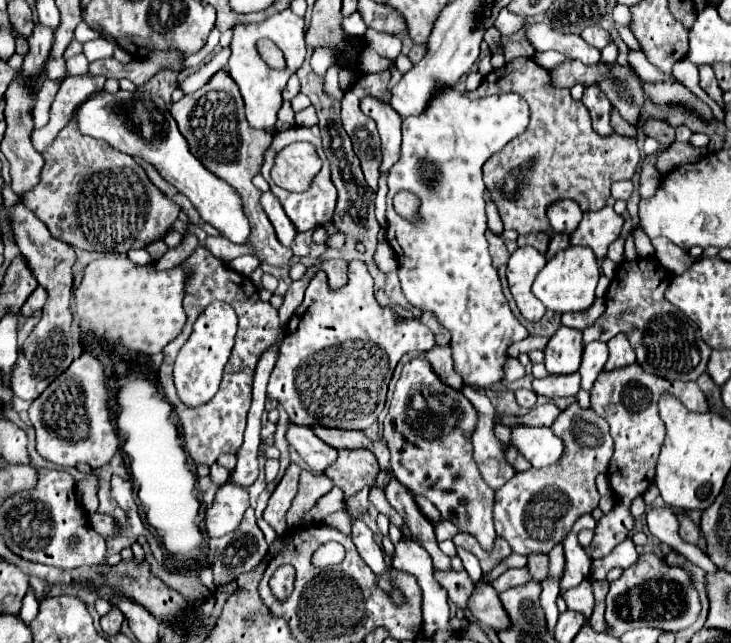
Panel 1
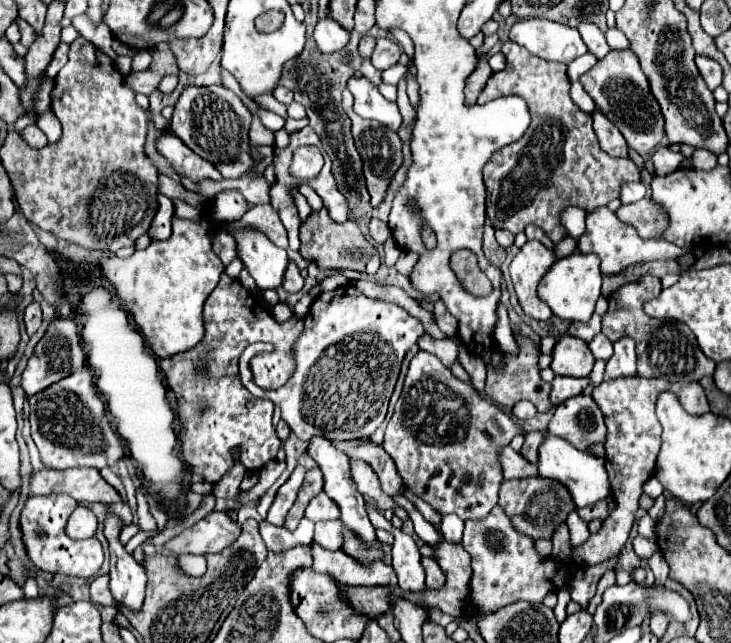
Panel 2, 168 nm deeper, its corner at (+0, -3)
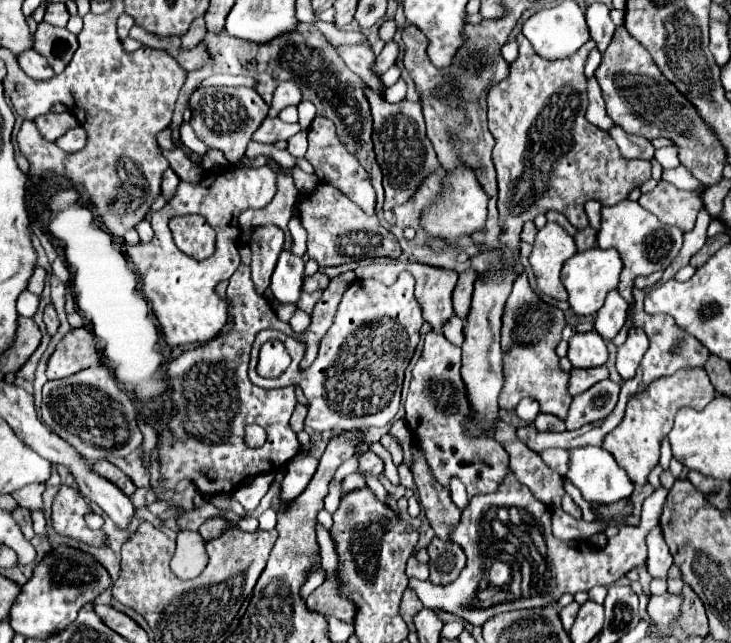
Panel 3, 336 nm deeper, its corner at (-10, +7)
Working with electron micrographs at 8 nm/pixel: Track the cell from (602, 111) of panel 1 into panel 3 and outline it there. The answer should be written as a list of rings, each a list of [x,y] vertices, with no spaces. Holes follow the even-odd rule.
[[[618,125],[610,131],[610,135],[614,137],[614,141],[620,147],[620,153],[626,159],[652,159],[654,157],[654,147],[650,145],[650,141],[642,135],[628,135],[624,133],[624,129],[618,129]]]

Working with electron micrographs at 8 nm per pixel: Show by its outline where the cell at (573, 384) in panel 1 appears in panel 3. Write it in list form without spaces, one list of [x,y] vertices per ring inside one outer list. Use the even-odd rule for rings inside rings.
[[[606,365],[602,367],[592,367],[592,369],[572,369],[570,371],[570,383],[568,383],[568,391],[570,395],[580,395],[584,391],[588,391],[594,383],[602,381],[608,377],[608,369]]]

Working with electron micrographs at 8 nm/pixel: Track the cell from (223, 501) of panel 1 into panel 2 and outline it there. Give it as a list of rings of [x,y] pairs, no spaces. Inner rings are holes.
[[[210,511],[204,519],[194,523],[192,527],[184,529],[180,535],[170,539],[164,549],[172,551],[174,555],[194,553],[206,555],[216,553],[234,543],[240,535],[240,523],[234,521],[228,511]]]

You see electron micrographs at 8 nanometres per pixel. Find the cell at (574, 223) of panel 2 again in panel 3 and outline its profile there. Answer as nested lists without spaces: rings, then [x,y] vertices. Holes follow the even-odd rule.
[[[588,201],[586,203],[586,213],[588,213],[588,219],[590,219],[590,227],[594,227],[594,229],[600,229],[600,209],[602,209],[600,201]]]

